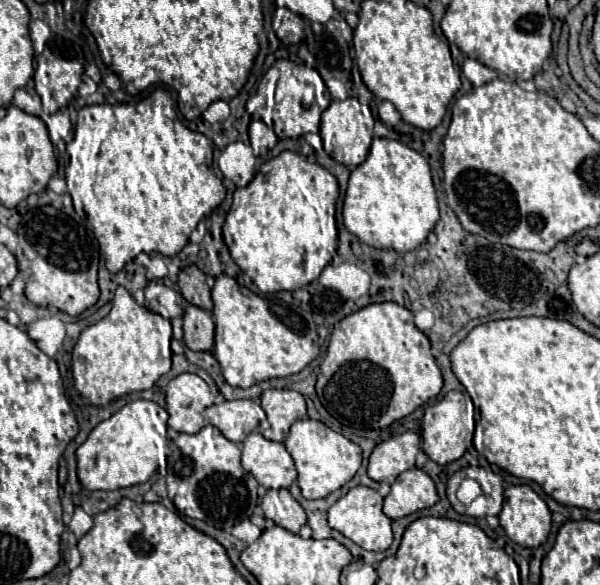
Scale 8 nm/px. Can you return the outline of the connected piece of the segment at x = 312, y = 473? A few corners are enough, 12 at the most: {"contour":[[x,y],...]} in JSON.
{"contour":[[315,419],[291,425],[291,453],[305,499],[353,479],[361,447]]}

